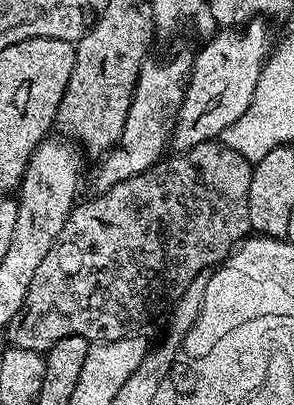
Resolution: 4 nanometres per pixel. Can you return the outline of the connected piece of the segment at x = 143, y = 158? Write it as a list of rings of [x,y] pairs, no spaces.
[[[176,53],[173,57],[156,57],[145,59],[136,80],[136,90],[130,103],[130,111],[126,115],[126,127],[122,127],[122,135],[118,144],[112,146],[107,153],[99,158],[96,170],[92,173],[92,185],[97,194],[105,193],[110,187],[122,183],[139,173],[146,173],[155,169],[156,165],[165,156],[164,148],[169,148],[172,140],[172,128],[188,86],[188,76],[192,73],[193,58],[184,53]]]

